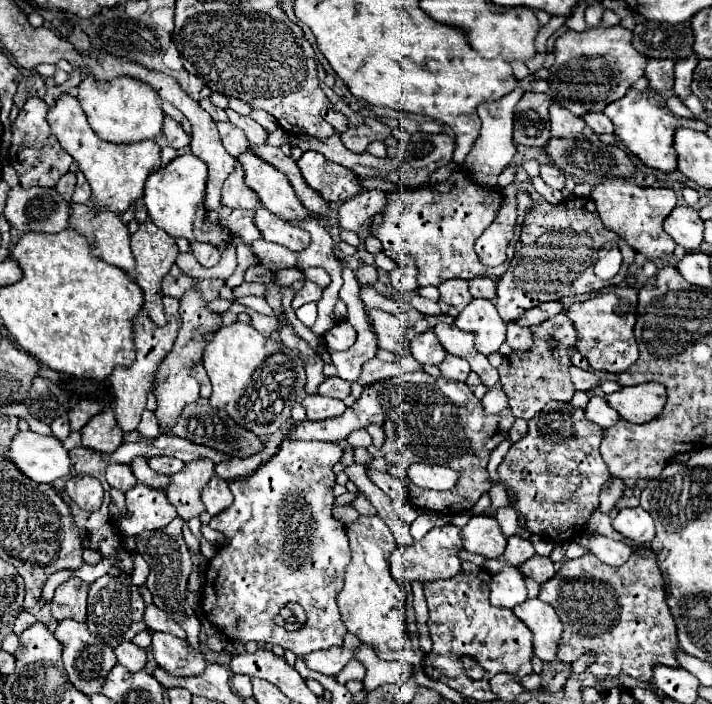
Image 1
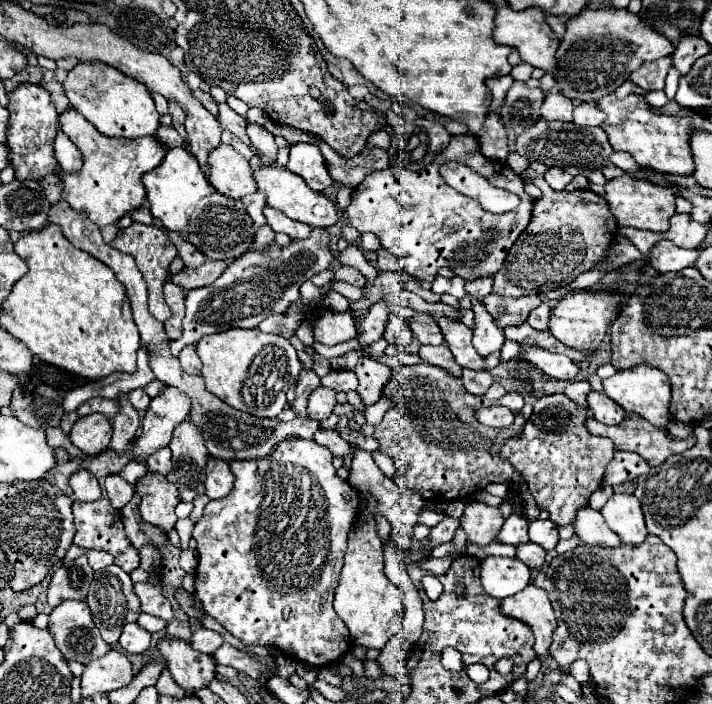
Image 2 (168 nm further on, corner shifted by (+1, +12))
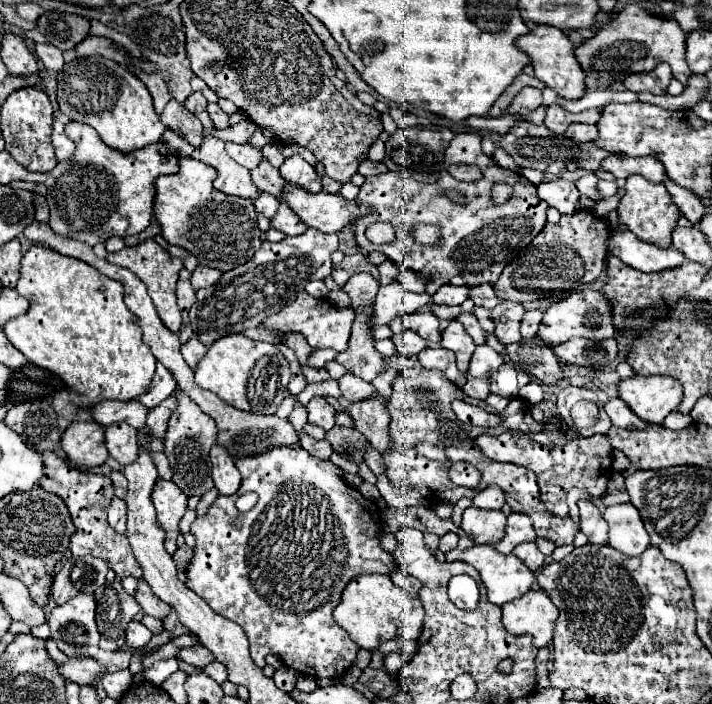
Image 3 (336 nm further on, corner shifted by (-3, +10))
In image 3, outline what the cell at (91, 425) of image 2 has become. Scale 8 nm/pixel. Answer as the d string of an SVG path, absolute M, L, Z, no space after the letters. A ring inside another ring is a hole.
M73 422L61 436L61 450L75 468L101 466L109 456L103 426L97 422Z

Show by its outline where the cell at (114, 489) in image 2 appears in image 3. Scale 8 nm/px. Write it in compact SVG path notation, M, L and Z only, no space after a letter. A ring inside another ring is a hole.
M113 498L109 506L109 526L117 530L117 534L125 534L125 522L127 522L127 508L125 502L119 498Z

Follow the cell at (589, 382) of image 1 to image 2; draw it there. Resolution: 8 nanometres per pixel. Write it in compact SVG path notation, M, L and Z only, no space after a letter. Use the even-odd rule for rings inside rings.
M523 346L517 358L535 364L541 372L545 372L545 376L553 380L575 380L575 376L581 372L581 368L575 362L571 362L567 356L551 354L547 350L533 346Z

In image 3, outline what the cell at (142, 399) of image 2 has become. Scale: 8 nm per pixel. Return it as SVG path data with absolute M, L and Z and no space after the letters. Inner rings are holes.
M157 362L153 386L151 386L149 394L143 394L143 398L141 398L139 402L141 402L143 406L147 406L147 408L155 408L155 406L159 406L165 398L169 398L175 388L177 388L177 384L175 384L175 378L171 376L171 372L169 372L161 362Z

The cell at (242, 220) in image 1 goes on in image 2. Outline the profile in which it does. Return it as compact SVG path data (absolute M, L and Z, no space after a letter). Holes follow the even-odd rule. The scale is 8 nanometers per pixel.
M253 192L253 194L245 196L245 198L241 198L241 202L245 204L245 210L247 210L247 214L251 216L251 220L253 220L253 224L255 224L255 228L263 226L263 224L265 224L263 206L267 204L267 202L265 202L265 196L263 196L261 192Z

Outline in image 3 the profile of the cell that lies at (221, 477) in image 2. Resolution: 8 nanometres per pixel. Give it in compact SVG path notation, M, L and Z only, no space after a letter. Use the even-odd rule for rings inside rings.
M215 444L211 448L211 462L213 462L213 482L219 494L235 494L241 484L241 474L229 456L229 452Z

